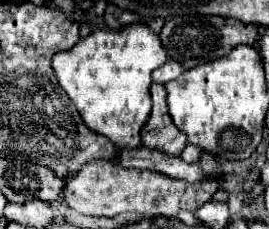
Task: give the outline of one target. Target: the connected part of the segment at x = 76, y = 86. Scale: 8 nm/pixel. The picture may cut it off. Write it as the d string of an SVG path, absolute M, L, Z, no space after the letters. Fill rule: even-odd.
M129 24L119 32L93 30L71 50L57 52L53 70L89 130L107 136L117 148L139 148L141 128L151 112L151 72L165 60L167 52L159 36L145 24Z

